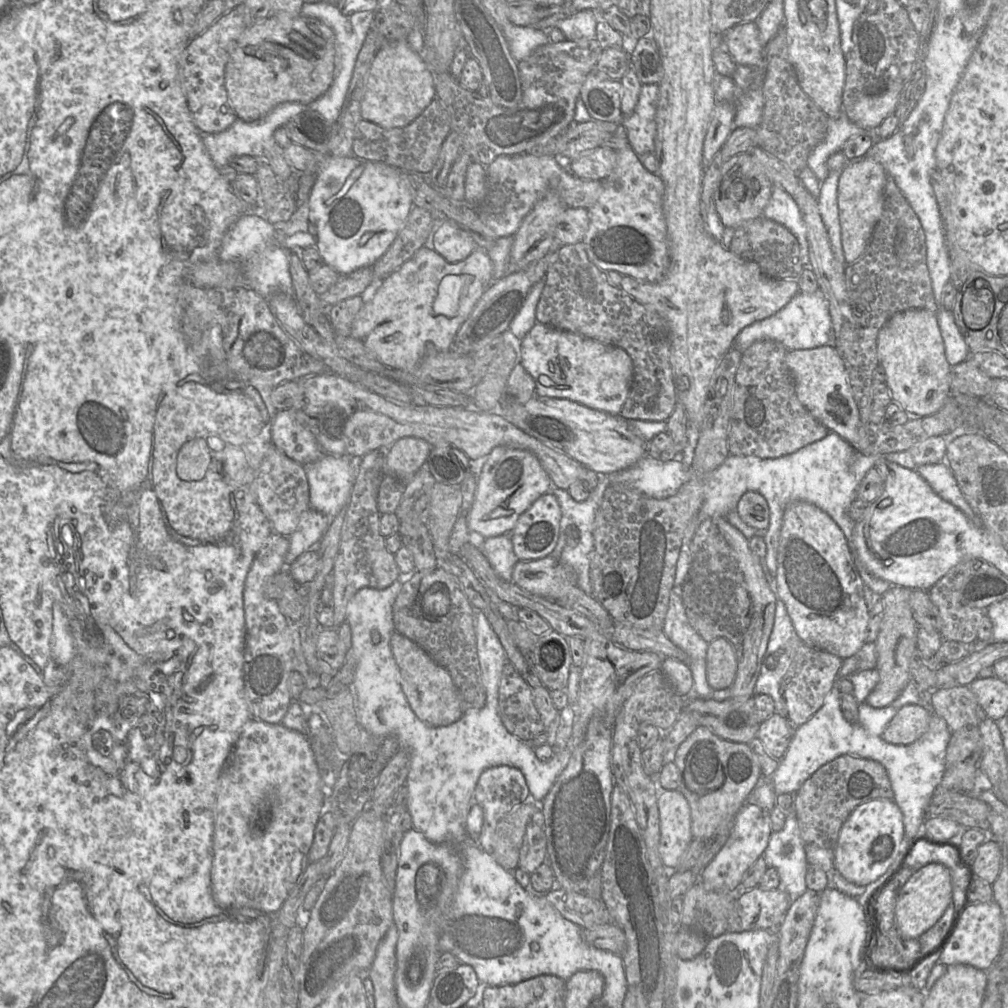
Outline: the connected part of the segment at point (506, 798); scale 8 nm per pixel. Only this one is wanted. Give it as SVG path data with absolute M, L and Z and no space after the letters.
M500 765L483 771L474 790L474 801L481 806L484 814L483 826L477 839L477 843L482 850L492 855L493 835L498 822L506 814L523 804L529 795L530 791L526 779L518 768Z

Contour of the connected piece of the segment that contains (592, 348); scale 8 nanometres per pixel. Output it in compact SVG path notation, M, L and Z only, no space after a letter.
M536 322L521 342L521 364L533 377L539 397L568 399L588 408L619 415L633 381L633 362L620 347L600 343L576 333Z

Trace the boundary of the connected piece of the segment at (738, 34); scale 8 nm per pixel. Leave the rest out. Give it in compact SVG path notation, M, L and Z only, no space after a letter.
M756 22L733 26L721 37L721 41L737 65L764 71L765 48L760 43Z

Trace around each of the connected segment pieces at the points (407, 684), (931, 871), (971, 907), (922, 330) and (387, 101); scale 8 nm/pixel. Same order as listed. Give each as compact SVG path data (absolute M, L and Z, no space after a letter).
M396 630L390 638L390 646L399 669L402 691L417 718L433 727L447 726L459 720L463 715L461 696L448 671Z
M929 863L916 871L900 889L895 906L895 926L904 939L918 939L943 915L952 901L951 875L940 863Z
M993 899L988 902L969 902L956 930L941 952L939 962L947 966L966 964L987 971L1000 956L1004 946L1005 927L999 904Z
M909 309L891 316L877 338L879 365L885 370L885 384L892 400L907 413L918 418L937 413L951 394L951 366L946 360L944 343L936 313L926 309Z
M407 40L394 41L381 47L374 56L360 103L361 117L385 129L404 127L418 117L435 97L434 75L422 54L415 52Z

